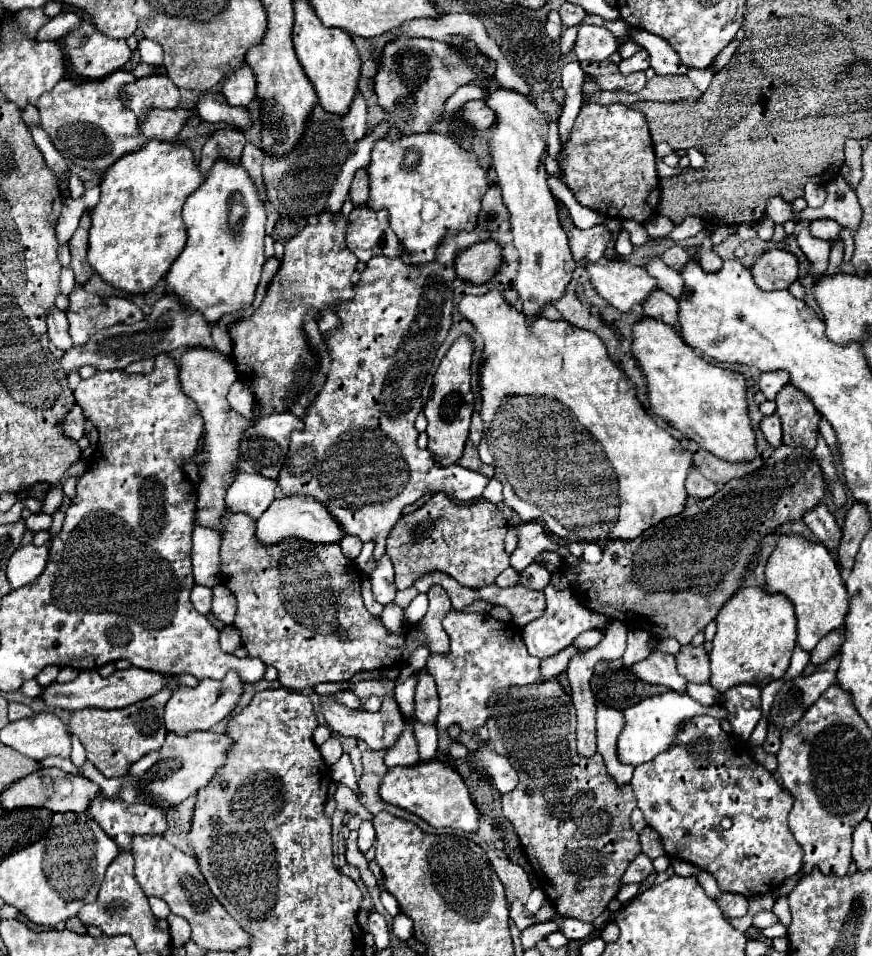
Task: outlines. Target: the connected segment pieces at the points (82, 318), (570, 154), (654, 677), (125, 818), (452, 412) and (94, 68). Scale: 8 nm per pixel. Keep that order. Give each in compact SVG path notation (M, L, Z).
M81 286L69 294L69 334L75 346L85 344L93 332L115 324L135 324L143 320L143 312L125 298L101 298L85 292Z
M585 104L573 124L569 144L561 152L559 166L565 174L565 184L573 190L577 202L601 212L603 216L645 222L657 212L659 176L655 172L655 152L653 152L649 128L645 116L641 116L641 112L635 112L625 104L609 104L609 106Z
M659 650L651 652L645 660L631 666L637 678L641 678L647 684L663 684L675 692L685 692L687 680L679 676L675 656L663 654Z
M97 796L89 804L89 818L97 820L105 834L113 838L123 852L131 850L131 838L137 834L163 834L167 830L165 810L153 808L151 804L125 804L125 800L113 800Z
M461 336L455 340L455 344L449 348L449 352L441 360L433 376L433 392L431 392L429 402L423 408L423 414L429 422L427 424L427 434L429 434L427 450L433 454L433 460L443 466L451 466L461 458L463 444L469 436L469 420L473 412L473 394L469 386L471 352L473 352L473 344L469 338Z
M87 22L83 30L71 32L65 38L65 54L77 76L99 80L121 70L131 58L131 48L127 40L107 38Z

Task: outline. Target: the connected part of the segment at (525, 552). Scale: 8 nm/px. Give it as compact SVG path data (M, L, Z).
M535 520L529 522L521 522L513 526L517 530L517 548L511 554L511 566L521 572L523 568L527 568L541 552L557 552L567 563L572 566L579 564L578 559L573 556L565 546L559 546L557 542L553 542L543 526Z

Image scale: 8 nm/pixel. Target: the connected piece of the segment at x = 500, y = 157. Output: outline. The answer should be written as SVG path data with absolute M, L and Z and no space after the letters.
M453 38L449 48L463 54L465 64L473 64L475 82L485 90L483 102L493 108L497 122L489 126L489 152L493 160L493 168L497 172L499 188L503 192L503 202L511 212L511 234L513 244L519 252L519 274L517 274L517 292L523 304L523 312L529 320L539 316L543 304L559 300L565 292L565 286L571 280L575 270L573 254L569 252L569 240L563 232L557 218L557 200L547 184L545 170L545 152L547 152L547 136L549 136L549 114L539 110L529 96L519 94L517 90L501 88L493 76L485 72L485 66L475 62L477 56L489 60L477 46L467 40Z

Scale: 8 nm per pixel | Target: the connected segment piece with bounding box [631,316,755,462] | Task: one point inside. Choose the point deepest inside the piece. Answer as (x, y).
(706, 402)

